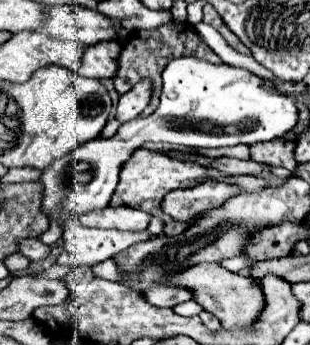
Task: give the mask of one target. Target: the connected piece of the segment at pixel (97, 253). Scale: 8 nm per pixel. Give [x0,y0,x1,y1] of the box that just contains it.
[62,215,152,265]

